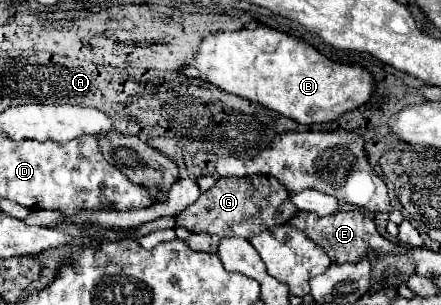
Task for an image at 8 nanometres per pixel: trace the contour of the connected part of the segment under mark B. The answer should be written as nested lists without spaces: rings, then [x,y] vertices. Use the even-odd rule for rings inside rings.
[[[269,26],[207,36],[191,66],[205,72],[205,80],[211,84],[245,96],[299,124],[337,120],[341,114],[367,104],[375,94],[375,80],[361,64],[333,62],[311,44]]]

